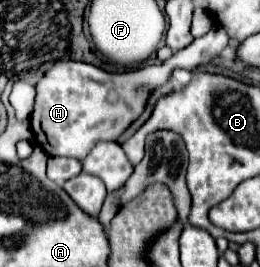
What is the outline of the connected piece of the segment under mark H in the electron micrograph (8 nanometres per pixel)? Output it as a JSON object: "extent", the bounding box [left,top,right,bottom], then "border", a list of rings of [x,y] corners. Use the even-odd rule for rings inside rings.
{"extent":[31,25,229,161],"border":[[[215,25],[205,37],[177,51],[161,65],[147,65],[127,73],[107,73],[83,61],[57,61],[35,85],[37,97],[31,113],[31,131],[35,143],[51,157],[75,157],[83,161],[97,141],[117,141],[123,131],[145,111],[153,89],[167,83],[175,69],[197,71],[219,57],[229,45],[225,29]]]}

